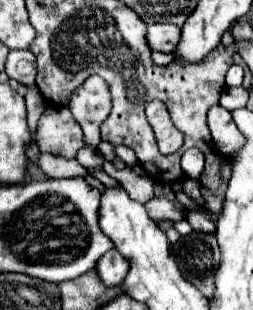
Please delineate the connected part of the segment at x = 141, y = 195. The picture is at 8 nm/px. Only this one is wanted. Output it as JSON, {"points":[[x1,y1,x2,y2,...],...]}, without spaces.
{"points":[[107,160,103,163,103,171,115,181,119,181,125,189,129,189,131,199,141,203,147,203,149,199,153,199,153,181,149,177,141,177,129,169,115,169]]}

